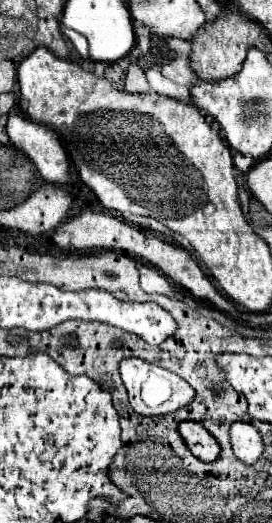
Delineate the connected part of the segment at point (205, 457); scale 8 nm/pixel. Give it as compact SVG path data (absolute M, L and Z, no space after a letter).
M185 420L179 424L179 432L185 440L185 444L189 446L189 450L203 462L215 462L221 456L221 446L217 444L217 440L199 424L199 422L191 422Z

